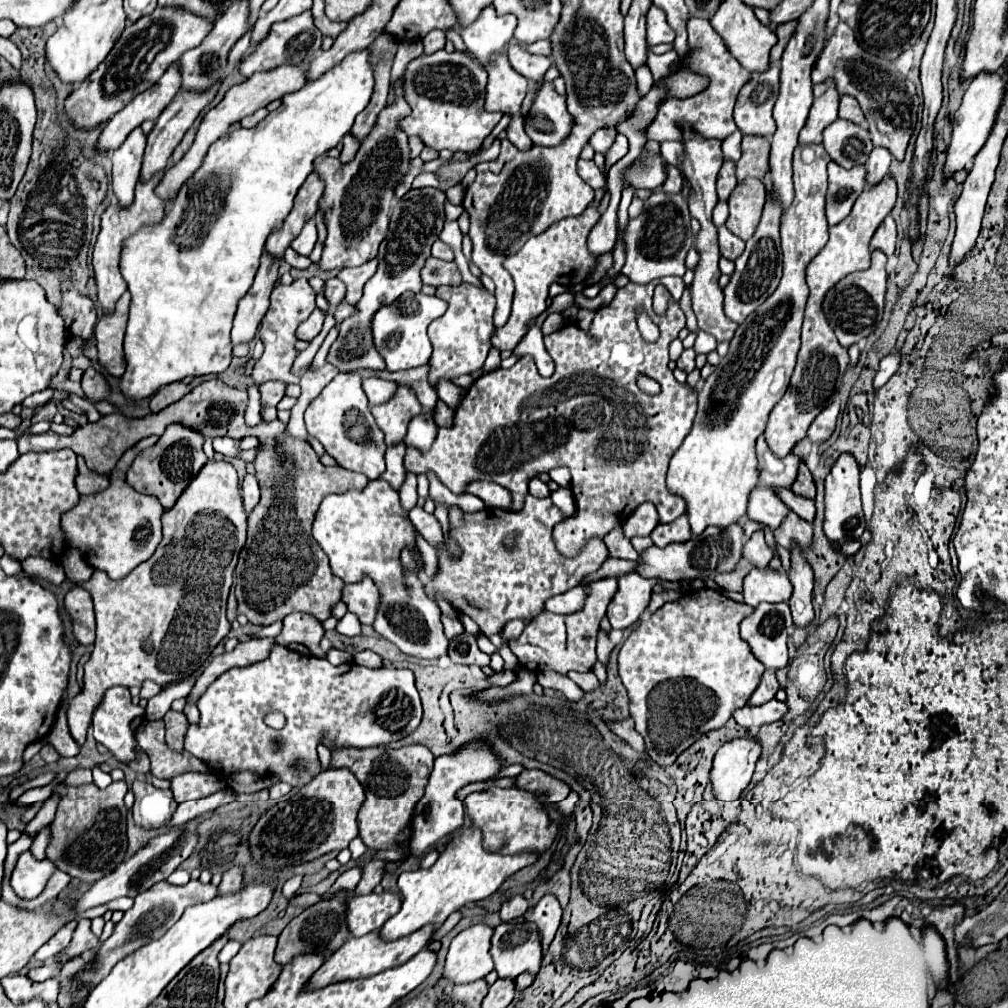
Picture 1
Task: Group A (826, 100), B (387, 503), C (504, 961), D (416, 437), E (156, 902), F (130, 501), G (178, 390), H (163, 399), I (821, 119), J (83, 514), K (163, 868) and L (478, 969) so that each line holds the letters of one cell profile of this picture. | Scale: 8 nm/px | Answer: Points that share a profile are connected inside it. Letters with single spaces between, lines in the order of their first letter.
A I
B
C
D
E
F J
G H
K
L

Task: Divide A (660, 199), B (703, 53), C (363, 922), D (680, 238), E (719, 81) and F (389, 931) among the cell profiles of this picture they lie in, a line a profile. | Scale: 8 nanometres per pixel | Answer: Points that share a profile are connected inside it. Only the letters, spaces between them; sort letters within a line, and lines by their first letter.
A D
B E
C
F

